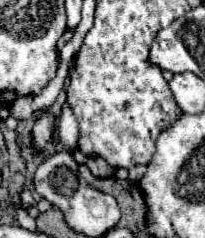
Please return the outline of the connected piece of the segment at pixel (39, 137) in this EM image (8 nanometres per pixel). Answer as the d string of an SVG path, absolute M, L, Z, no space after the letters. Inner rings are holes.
M47 111L35 121L33 129L31 129L31 137L33 137L33 147L37 149L37 153L41 153L45 149L45 145L51 141L53 131L55 131L55 115L49 115Z

